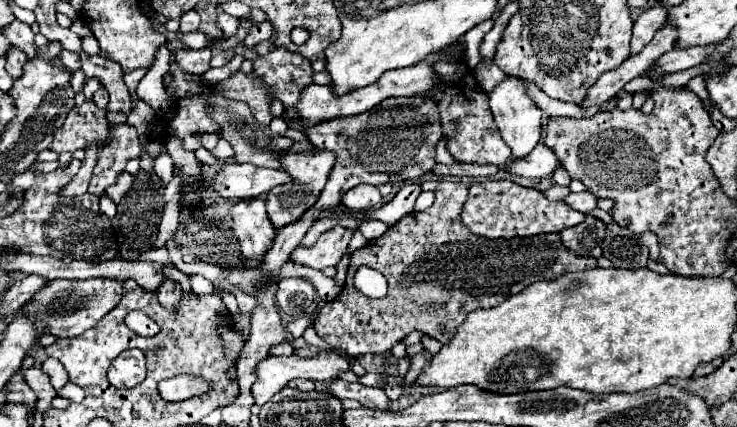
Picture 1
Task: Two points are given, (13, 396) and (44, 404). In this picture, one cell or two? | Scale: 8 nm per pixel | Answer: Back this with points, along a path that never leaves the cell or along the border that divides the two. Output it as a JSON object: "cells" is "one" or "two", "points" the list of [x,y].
{"cells":"two","points":[[21,373],[25,382],[37,395],[36,410]]}

